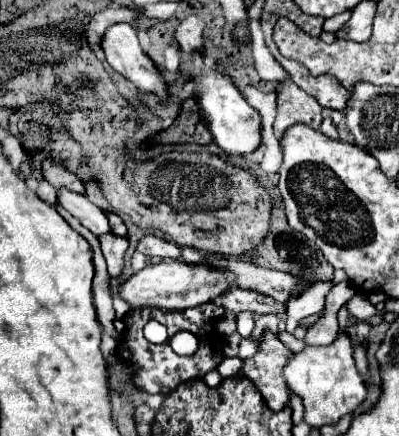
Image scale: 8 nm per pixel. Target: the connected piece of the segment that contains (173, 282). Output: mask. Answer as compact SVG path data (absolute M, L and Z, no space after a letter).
M161 261L157 265L147 265L145 269L133 273L129 279L121 279L117 285L117 295L129 303L131 307L159 307L159 309L187 309L187 307L197 307L207 301L215 301L221 297L227 287L231 285L233 275L211 269L205 265L187 265L181 261Z

